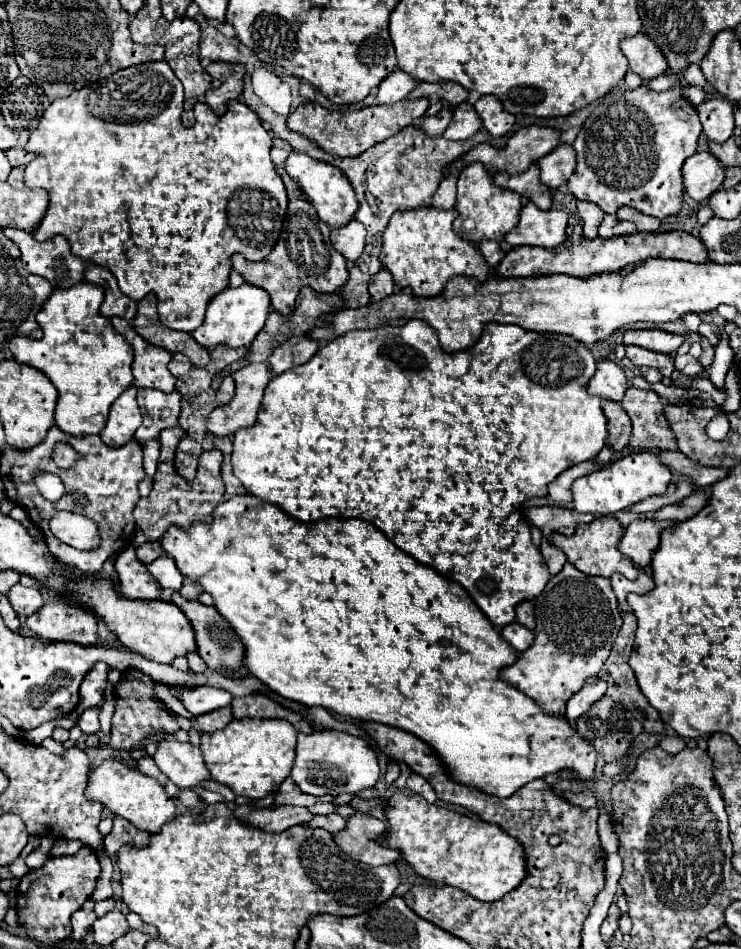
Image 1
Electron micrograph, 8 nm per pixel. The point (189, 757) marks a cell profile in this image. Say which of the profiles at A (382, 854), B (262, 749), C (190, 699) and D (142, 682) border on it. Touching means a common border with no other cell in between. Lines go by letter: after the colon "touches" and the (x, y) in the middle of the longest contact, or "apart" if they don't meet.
A: apart
B: touches (204, 762)
C: apart
D: touches (165, 736)

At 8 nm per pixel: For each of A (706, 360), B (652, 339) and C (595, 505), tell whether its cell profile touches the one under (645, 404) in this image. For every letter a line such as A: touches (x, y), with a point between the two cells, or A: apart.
A: apart
B: apart
C: touches (645, 450)

